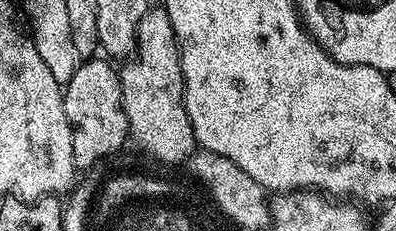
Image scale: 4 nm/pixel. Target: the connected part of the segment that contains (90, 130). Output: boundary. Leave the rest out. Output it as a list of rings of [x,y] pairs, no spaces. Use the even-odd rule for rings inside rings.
[[[81,60],[73,77],[62,89],[66,119],[72,128],[74,163],[80,171],[88,169],[91,164],[100,165],[103,157],[118,152],[130,137],[123,109],[119,72],[115,68],[112,70],[111,60],[100,60]]]

